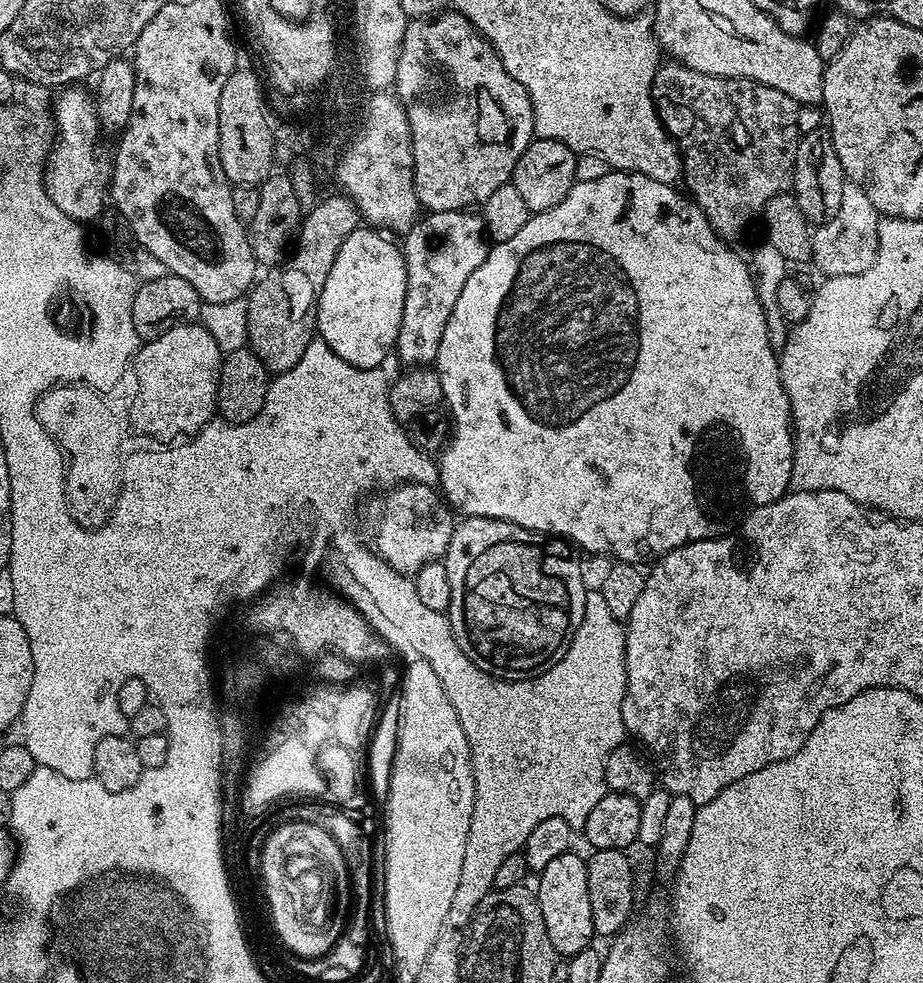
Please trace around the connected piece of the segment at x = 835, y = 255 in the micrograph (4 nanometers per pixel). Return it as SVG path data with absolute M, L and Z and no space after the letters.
M845 182L842 186L842 202L838 214L812 232L811 263L824 271L825 277L853 276L866 270L876 257L876 245L880 243L881 215L876 211L874 202L866 198L857 184Z

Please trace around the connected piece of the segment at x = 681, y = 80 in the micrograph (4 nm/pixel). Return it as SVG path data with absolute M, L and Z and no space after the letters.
M668 62L668 65L666 65L665 68L663 65L662 72L663 76L665 72L664 80L662 76L662 78L657 78L652 81L652 103L656 106L657 116L659 116L661 122L664 123L664 131L668 133L671 139L676 141L676 146L680 150L683 183L688 183L689 189L687 188L687 191L690 193L691 199L695 200L696 205L698 205L699 208L701 208L702 211L706 214L706 218L710 222L710 226L712 227L712 229L714 229L716 233L718 233L718 235L723 238L723 240L727 240L729 242L736 242L736 239L738 239L739 236L743 234L744 227L746 227L747 224L755 218L755 216L757 219L757 217L759 217L761 213L763 213L764 206L770 198L777 196L777 194L779 194L780 192L788 192L789 189L791 189L792 187L792 172L796 168L796 158L794 153L796 151L797 141L794 139L794 134L798 133L798 114L796 113L798 105L796 101L791 100L789 96L787 96L786 94L782 94L782 90L774 90L773 88L771 88L770 86L766 86L765 84L756 84L755 82L753 82L753 80L726 80L723 76L707 76L706 74L702 74L701 72L695 72L694 70L690 70L689 68L685 68L684 65L679 62Z

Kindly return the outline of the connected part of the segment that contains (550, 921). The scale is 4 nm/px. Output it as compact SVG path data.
M569 850L558 854L558 858L552 859L545 868L538 874L540 880L534 884L536 901L542 910L542 922L546 922L546 934L554 946L557 957L570 958L578 954L583 948L593 943L596 931L594 930L594 918L590 918L590 894L586 890L586 866L587 859L579 856L576 850Z

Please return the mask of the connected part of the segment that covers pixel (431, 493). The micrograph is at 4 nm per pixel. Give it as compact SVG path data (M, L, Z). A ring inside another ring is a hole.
M401 482L378 508L375 531L379 535L379 553L388 556L392 567L401 574L415 574L432 560L440 560L450 546L454 512L431 484Z

